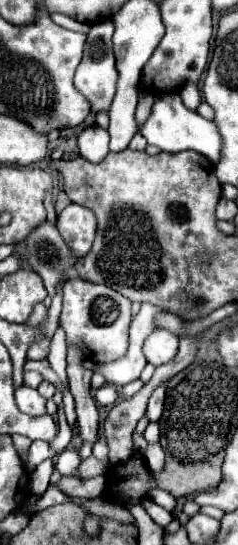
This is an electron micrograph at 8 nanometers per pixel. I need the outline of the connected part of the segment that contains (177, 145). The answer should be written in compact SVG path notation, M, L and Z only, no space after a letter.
M166 92L166 94L156 94L152 114L150 118L140 126L140 134L148 140L148 144L158 146L164 152L182 152L182 150L196 150L204 154L210 162L220 160L220 134L214 122L204 120L198 112L188 110L182 104L180 92Z

